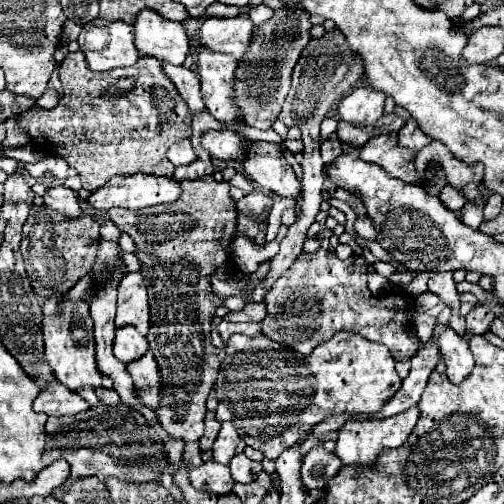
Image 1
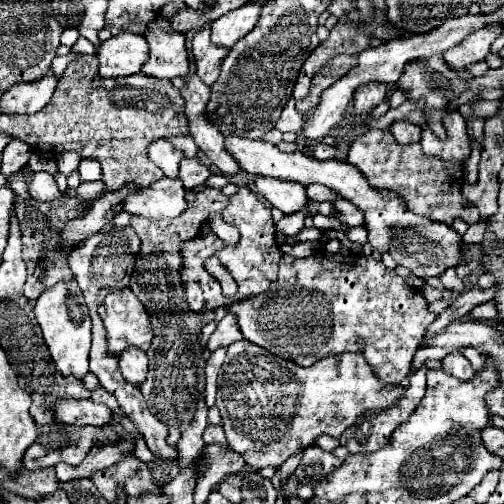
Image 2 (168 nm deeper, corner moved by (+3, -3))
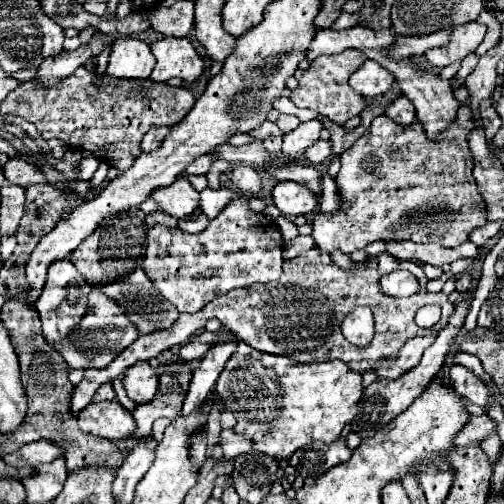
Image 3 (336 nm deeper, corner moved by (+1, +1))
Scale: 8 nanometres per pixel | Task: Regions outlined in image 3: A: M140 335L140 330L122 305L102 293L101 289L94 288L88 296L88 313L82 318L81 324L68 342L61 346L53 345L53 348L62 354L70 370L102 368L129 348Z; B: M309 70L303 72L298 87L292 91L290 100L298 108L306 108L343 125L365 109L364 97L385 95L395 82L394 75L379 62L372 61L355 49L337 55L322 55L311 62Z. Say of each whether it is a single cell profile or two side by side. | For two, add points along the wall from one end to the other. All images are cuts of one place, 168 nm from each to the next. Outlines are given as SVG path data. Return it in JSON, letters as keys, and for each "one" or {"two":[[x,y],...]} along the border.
{"A":"one","B":{"two":[[368,58],[348,79],[349,85],[363,97]]}}

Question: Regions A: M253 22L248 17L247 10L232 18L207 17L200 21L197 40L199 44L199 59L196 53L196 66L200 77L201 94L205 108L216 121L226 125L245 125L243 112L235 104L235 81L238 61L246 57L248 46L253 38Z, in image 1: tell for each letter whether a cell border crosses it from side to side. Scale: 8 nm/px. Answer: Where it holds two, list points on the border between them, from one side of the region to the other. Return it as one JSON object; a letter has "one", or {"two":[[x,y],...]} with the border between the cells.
{"A":{"two":[[199,48],[204,47],[211,51],[226,53],[231,55],[237,62]]}}

